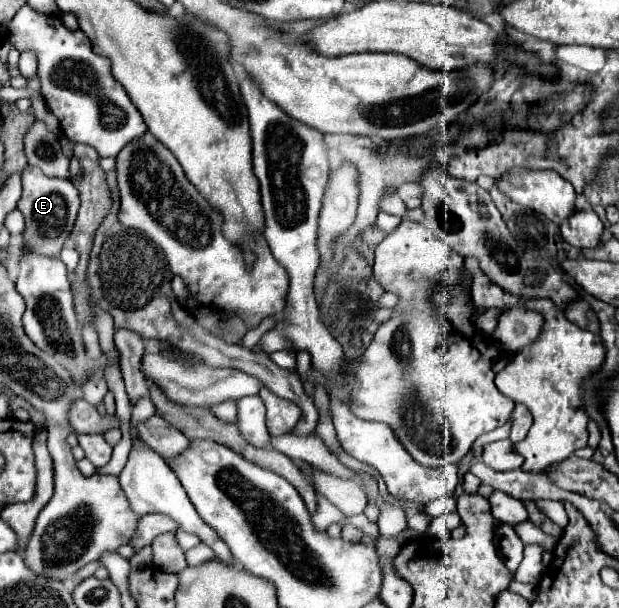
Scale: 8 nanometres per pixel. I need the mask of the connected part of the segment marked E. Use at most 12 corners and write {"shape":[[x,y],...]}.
{"shape":[[23,170],[25,246],[57,256],[75,224],[71,180]]}

